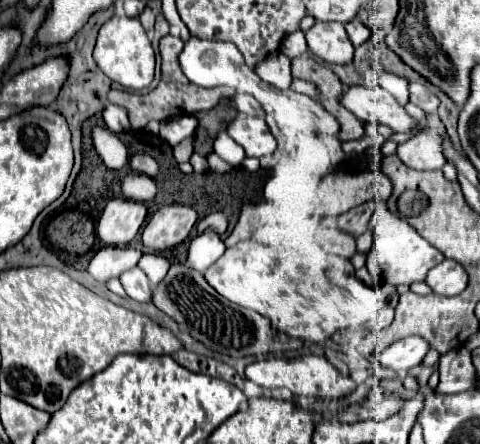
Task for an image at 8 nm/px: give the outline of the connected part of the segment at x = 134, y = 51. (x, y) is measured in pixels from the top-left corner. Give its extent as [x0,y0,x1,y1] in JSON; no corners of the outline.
[94,16,154,90]

